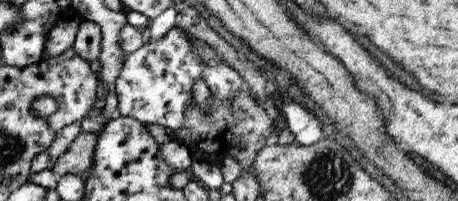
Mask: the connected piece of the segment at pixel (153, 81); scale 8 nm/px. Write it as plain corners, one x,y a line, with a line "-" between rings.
173,26
158,41
147,43
125,57
115,81
120,116
173,130
181,127
185,110
193,101
192,83
203,77
200,59
190,49
190,37
186,31

